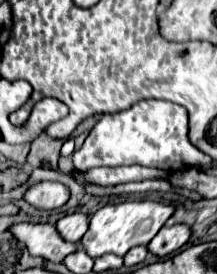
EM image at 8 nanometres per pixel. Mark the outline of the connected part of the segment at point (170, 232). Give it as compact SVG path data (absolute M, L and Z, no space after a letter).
M168 224L164 226L158 234L156 240L152 240L152 244L148 244L148 250L156 256L168 256L172 252L176 252L178 248L182 248L192 236L192 228L186 224Z

